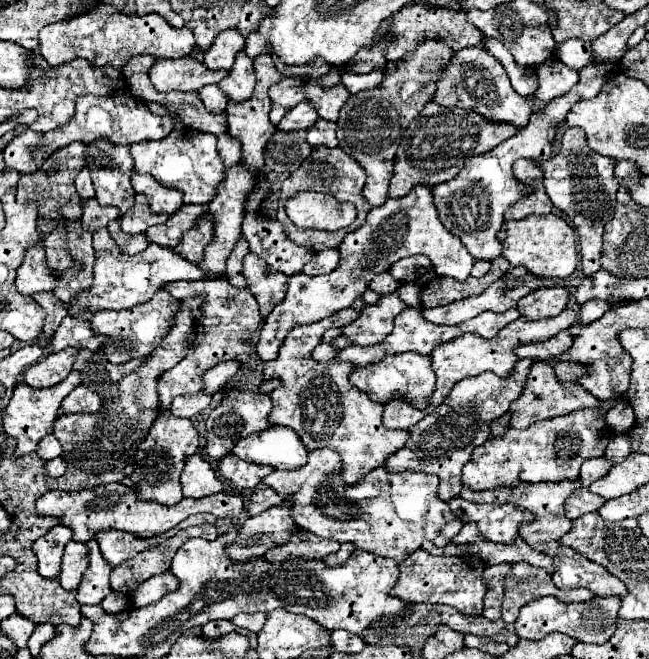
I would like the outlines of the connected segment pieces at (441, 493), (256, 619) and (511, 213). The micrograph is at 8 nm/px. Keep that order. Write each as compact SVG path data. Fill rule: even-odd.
M519 360L513 370L513 378L499 378L491 372L485 372L475 378L465 378L457 382L449 396L427 414L423 420L419 420L409 430L409 442L391 454L383 462L383 468L389 474L397 472L431 472L440 478L438 496L444 502L448 502L453 496L459 496L461 486L461 470L471 460L471 454L477 446L481 446L489 436L489 424L493 418L499 418L509 410L509 404L519 396L519 390L523 390L523 376L531 368L533 362Z
M255 612L255 614L237 614L231 622L235 622L235 624L241 626L241 628L247 628L247 630L251 630L251 632L259 632L259 630L263 628L265 620L267 620L267 614Z
M539 184L527 198L519 200L519 204L513 204L507 208L505 220L523 220L529 214L549 214L551 210L553 210L553 204L545 194L545 188Z

